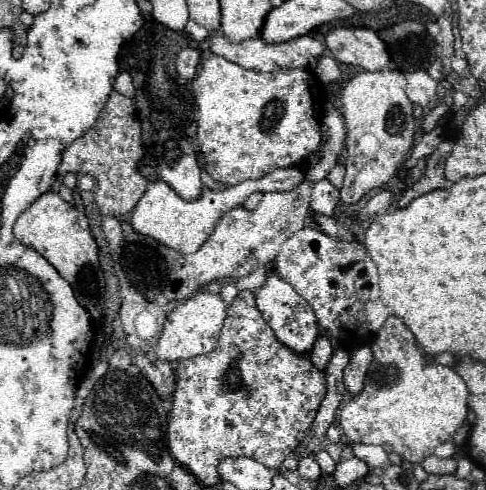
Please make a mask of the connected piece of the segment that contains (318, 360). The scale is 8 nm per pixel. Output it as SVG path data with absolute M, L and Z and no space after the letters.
M318 335L316 341L314 341L314 345L312 345L312 349L310 349L312 363L318 365L318 367L324 367L328 363L328 359L332 357L332 353L334 353L332 343L324 335Z

